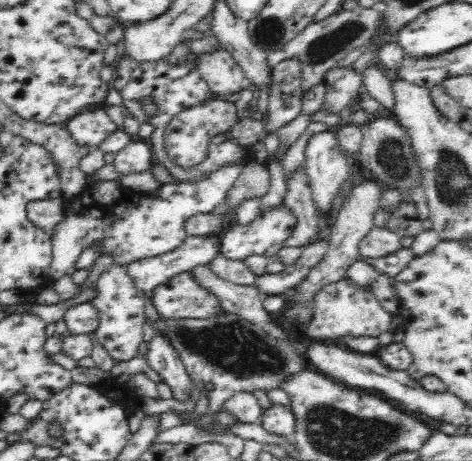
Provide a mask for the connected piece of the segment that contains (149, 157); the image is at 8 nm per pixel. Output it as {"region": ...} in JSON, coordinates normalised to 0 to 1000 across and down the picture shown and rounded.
{"region":[[[286,299],[244,334],[237,356],[256,380],[284,380],[316,367],[326,349],[324,328],[318,319]]]}

